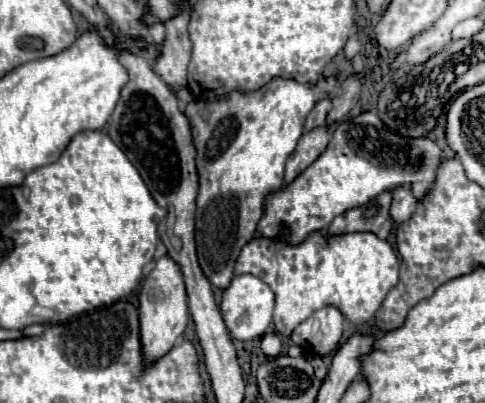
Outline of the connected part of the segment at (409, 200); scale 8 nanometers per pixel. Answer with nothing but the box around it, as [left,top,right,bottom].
[390,184,418,222]

